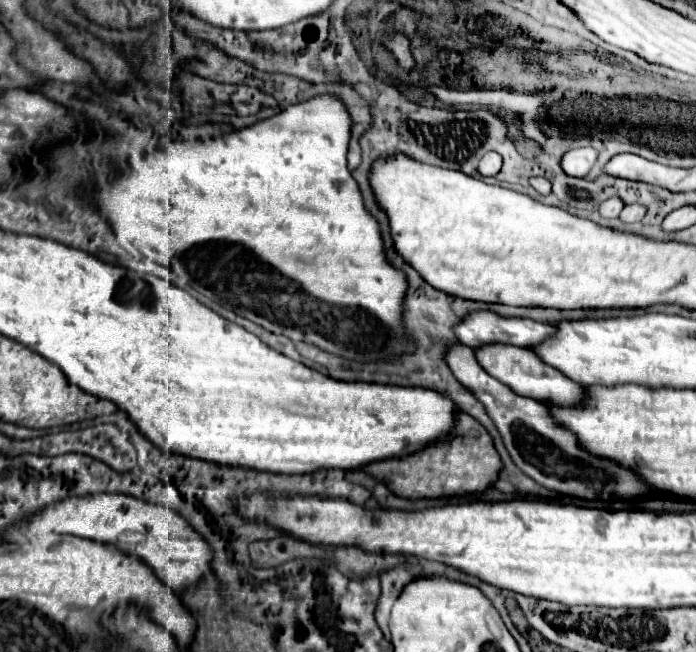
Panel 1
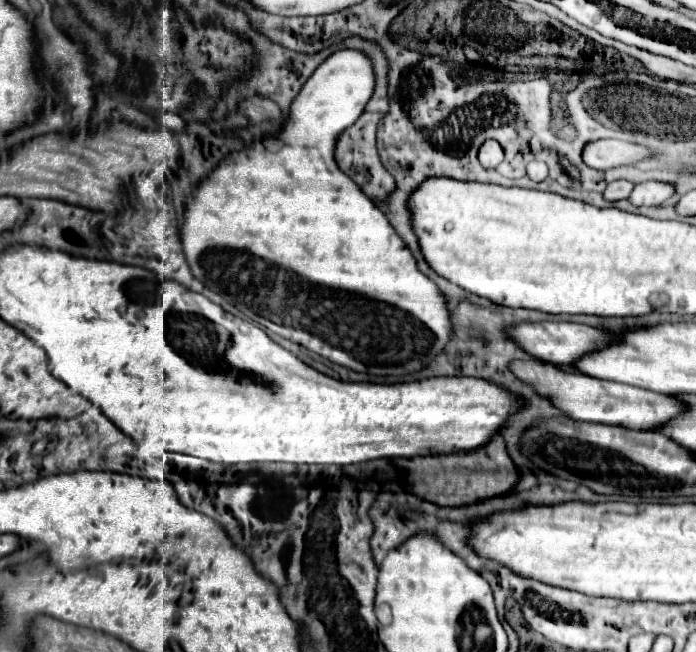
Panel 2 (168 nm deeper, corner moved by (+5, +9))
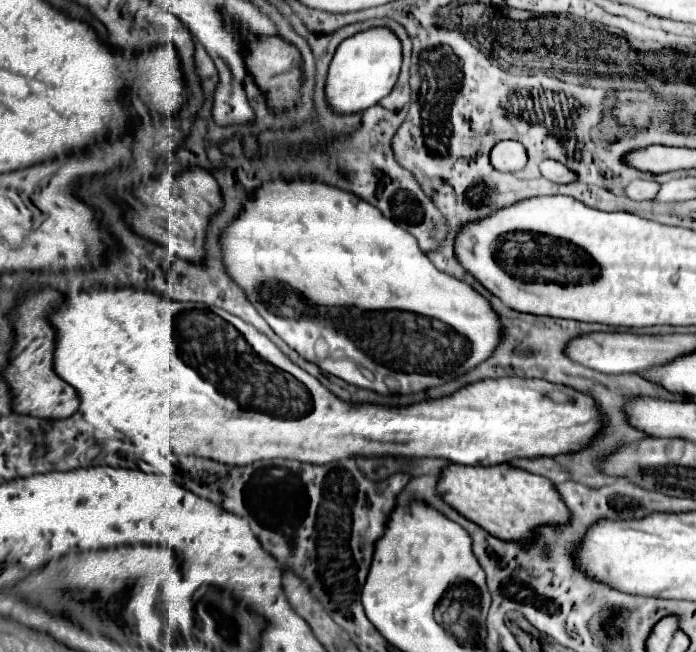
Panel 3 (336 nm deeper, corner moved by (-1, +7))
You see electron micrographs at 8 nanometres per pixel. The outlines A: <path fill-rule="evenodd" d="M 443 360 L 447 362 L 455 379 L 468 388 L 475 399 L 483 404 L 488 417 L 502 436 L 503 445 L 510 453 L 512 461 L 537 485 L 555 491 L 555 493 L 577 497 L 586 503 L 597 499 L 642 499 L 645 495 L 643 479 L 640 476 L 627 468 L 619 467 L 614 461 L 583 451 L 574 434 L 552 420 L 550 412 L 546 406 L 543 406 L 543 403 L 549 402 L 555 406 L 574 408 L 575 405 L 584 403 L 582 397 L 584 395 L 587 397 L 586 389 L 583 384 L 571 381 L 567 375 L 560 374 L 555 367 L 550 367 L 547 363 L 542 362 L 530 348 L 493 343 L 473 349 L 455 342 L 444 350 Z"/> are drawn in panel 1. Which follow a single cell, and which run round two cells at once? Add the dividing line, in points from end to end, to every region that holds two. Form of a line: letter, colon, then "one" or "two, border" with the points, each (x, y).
A: two, border (474, 349), (472, 352), (475, 360), (487, 372), (518, 394), (531, 397), (542, 404)

